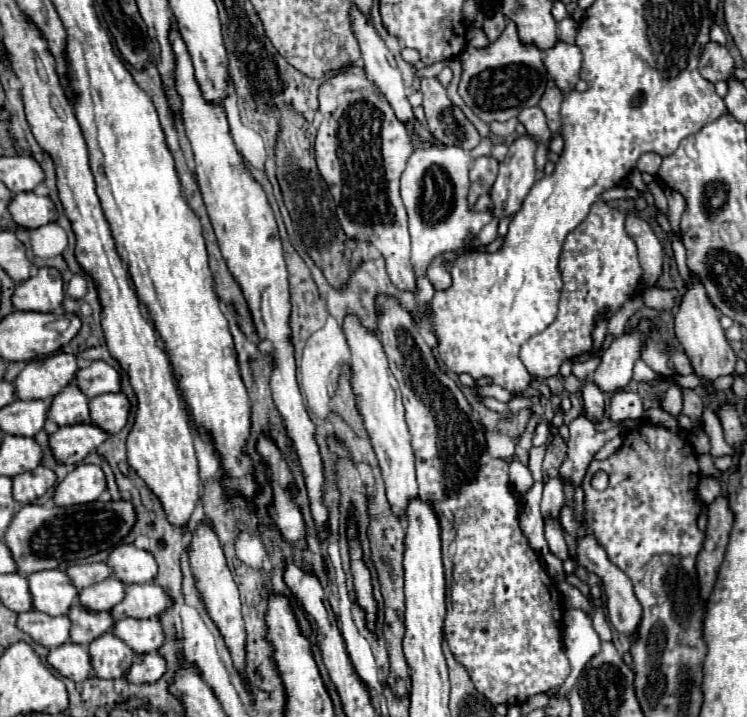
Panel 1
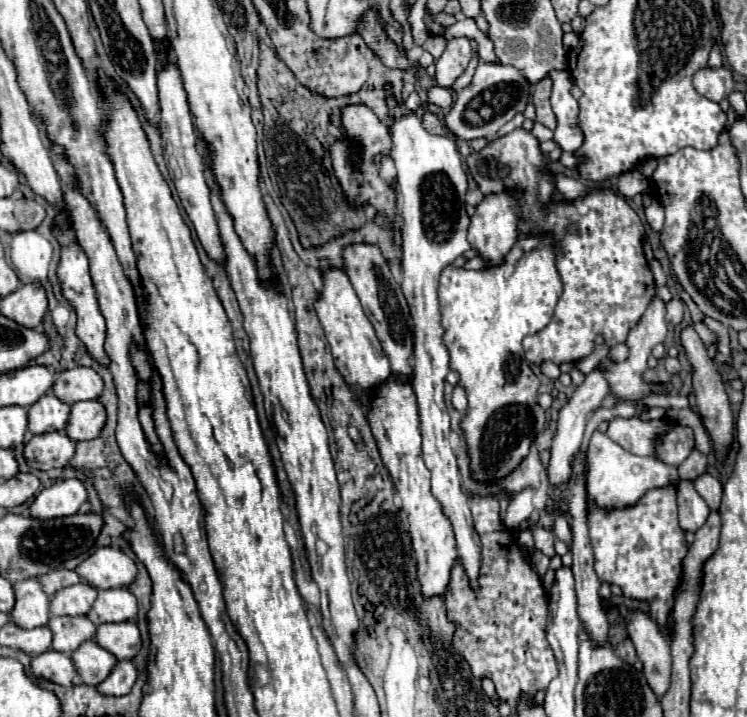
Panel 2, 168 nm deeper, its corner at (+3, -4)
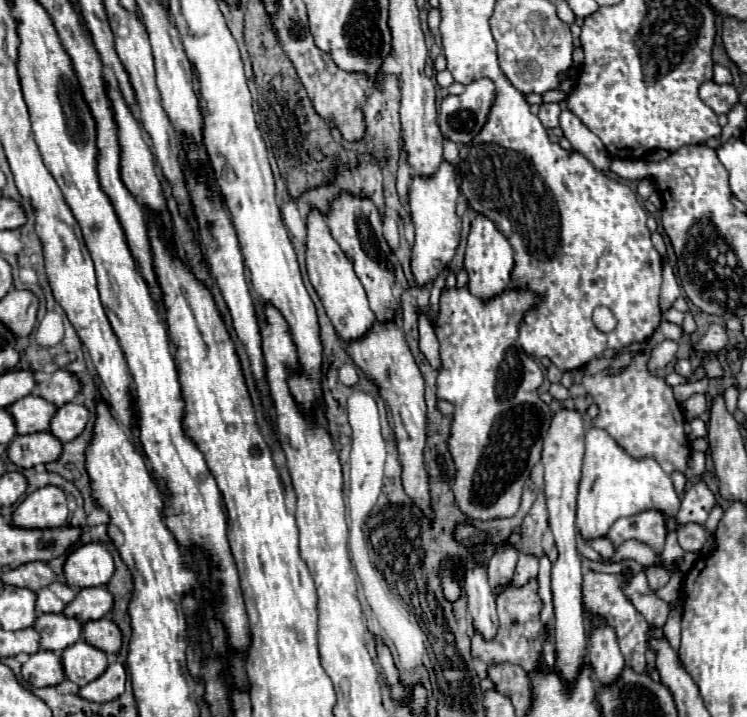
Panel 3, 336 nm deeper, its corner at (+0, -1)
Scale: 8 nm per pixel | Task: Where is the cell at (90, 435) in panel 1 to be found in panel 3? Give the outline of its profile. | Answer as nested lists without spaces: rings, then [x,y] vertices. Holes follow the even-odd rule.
[[[35,432],[27,436],[17,434],[7,448],[7,458],[19,468],[33,468],[57,460],[61,452],[63,444],[51,432]]]

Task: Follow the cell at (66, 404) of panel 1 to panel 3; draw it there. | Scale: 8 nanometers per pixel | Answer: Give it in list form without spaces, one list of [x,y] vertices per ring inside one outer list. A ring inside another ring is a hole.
[[[29,394],[27,398],[21,398],[19,402],[7,406],[7,410],[11,410],[11,418],[15,418],[17,434],[33,434],[49,430],[51,416],[57,408],[41,396]]]

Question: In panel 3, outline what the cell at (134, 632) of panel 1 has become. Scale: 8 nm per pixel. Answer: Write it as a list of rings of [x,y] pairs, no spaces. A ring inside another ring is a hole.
[[[91,620],[83,624],[83,640],[105,654],[117,654],[121,648],[121,632],[119,628],[109,620]]]

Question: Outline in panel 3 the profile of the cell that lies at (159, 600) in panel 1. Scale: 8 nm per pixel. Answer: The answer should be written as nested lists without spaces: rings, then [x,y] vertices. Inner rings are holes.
[[[97,586],[79,590],[61,614],[67,614],[69,618],[79,618],[79,622],[89,622],[107,616],[111,608],[113,608],[113,596],[107,592],[105,586]]]

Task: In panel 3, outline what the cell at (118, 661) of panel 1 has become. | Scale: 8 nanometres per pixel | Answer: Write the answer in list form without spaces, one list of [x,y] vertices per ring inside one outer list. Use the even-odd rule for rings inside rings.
[[[79,640],[75,642],[75,646],[63,650],[61,662],[63,662],[65,678],[75,682],[77,686],[85,686],[95,678],[99,678],[109,664],[107,654],[93,648],[85,640]]]

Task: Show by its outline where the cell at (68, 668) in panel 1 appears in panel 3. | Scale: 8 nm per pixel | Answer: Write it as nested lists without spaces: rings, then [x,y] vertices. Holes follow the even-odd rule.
[[[39,650],[31,654],[29,660],[21,666],[21,676],[35,688],[57,686],[59,682],[65,680],[59,654],[49,650]]]

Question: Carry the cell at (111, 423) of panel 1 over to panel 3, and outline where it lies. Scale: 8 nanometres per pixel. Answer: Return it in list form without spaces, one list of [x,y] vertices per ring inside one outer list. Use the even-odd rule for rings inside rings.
[[[69,402],[55,410],[55,418],[51,418],[49,432],[55,434],[55,438],[59,438],[61,442],[69,442],[83,432],[87,420],[89,412],[81,404]]]

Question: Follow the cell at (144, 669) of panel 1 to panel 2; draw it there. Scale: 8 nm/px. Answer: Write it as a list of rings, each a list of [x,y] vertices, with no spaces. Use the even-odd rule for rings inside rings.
[[[118,661],[112,675],[108,675],[108,679],[104,679],[100,685],[98,685],[98,691],[104,693],[104,695],[126,695],[130,693],[132,685],[136,683],[138,679],[138,669],[132,661]]]

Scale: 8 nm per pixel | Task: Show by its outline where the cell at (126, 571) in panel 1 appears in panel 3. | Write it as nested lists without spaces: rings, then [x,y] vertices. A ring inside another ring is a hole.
[[[99,542],[75,548],[63,564],[65,584],[71,588],[105,586],[113,576],[113,570],[113,558]]]

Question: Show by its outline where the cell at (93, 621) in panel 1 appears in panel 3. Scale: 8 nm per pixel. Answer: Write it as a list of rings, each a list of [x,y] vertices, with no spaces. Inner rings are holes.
[[[39,614],[35,620],[35,630],[39,630],[41,648],[61,652],[81,638],[83,624],[63,614]]]

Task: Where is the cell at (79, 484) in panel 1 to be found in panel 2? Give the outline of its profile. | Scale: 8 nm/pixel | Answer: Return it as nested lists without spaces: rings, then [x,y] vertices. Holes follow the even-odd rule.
[[[64,479],[48,489],[42,489],[30,505],[30,513],[36,519],[64,517],[78,513],[84,503],[88,503],[88,491],[84,483],[80,479]]]

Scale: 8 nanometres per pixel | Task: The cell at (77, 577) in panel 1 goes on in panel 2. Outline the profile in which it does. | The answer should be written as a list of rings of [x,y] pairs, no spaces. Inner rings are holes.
[[[58,569],[58,571],[46,573],[46,575],[38,577],[38,579],[44,585],[44,591],[48,595],[54,595],[54,593],[58,593],[64,587],[70,587],[70,585],[76,585],[76,583],[84,581],[76,571],[68,571],[68,569]]]

